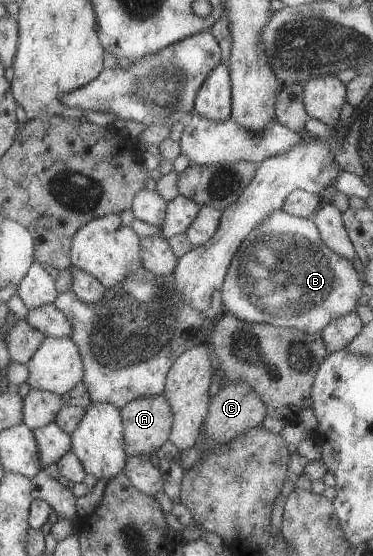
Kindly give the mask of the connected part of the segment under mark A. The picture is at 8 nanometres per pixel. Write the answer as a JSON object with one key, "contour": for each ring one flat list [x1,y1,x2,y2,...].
{"contour":[[163,393,131,400,119,411,127,456,153,455,168,440,172,413]]}

